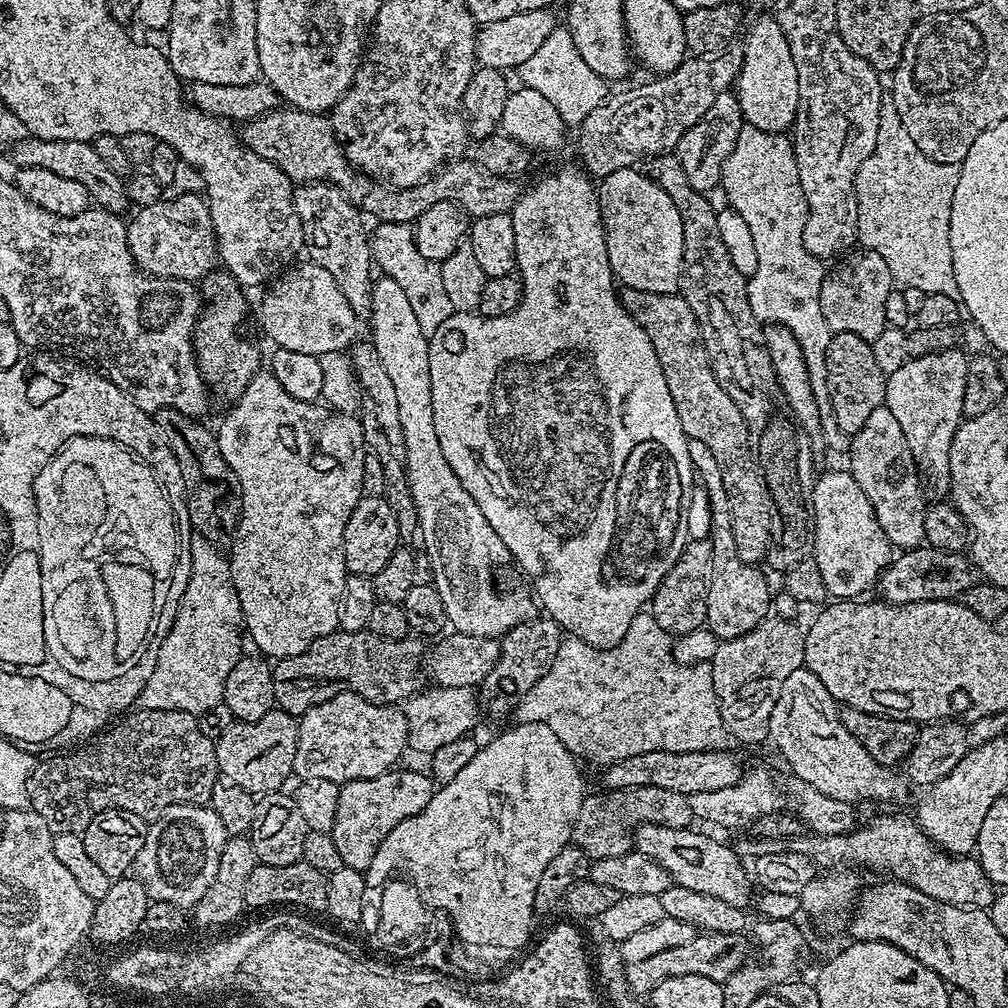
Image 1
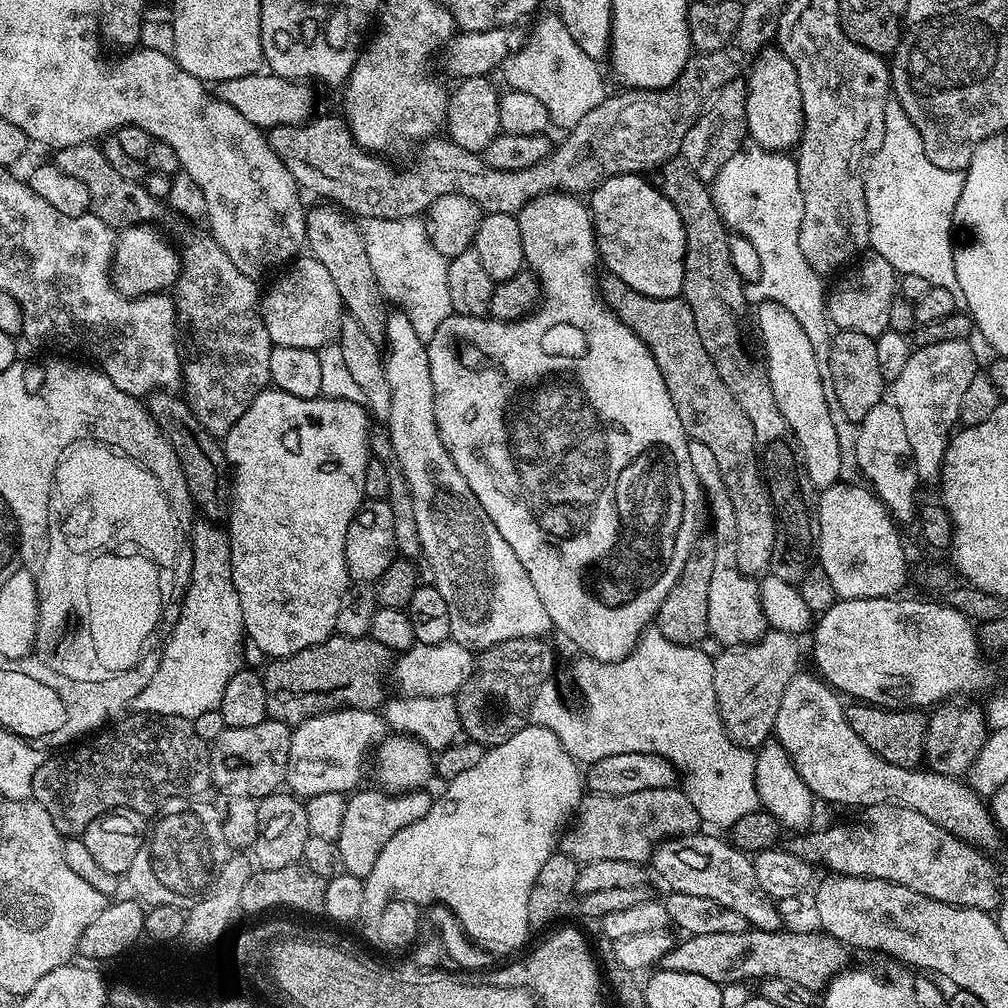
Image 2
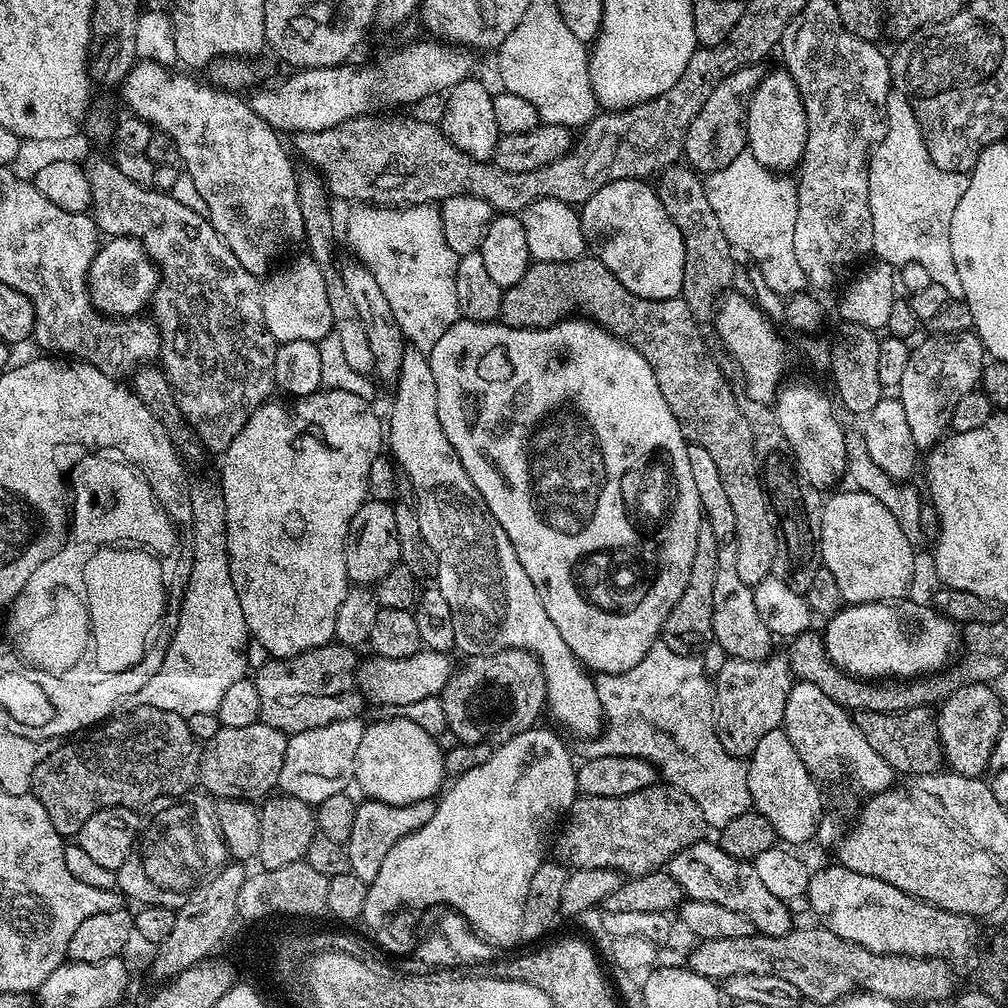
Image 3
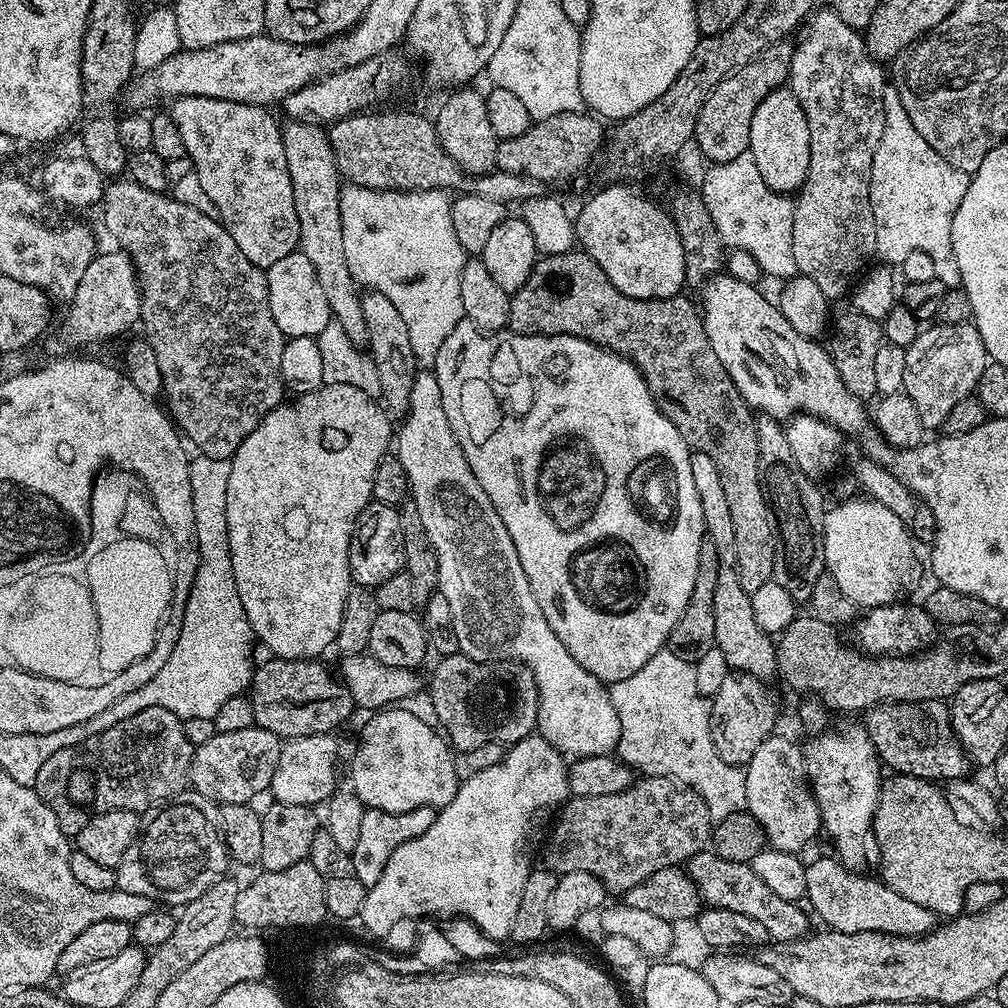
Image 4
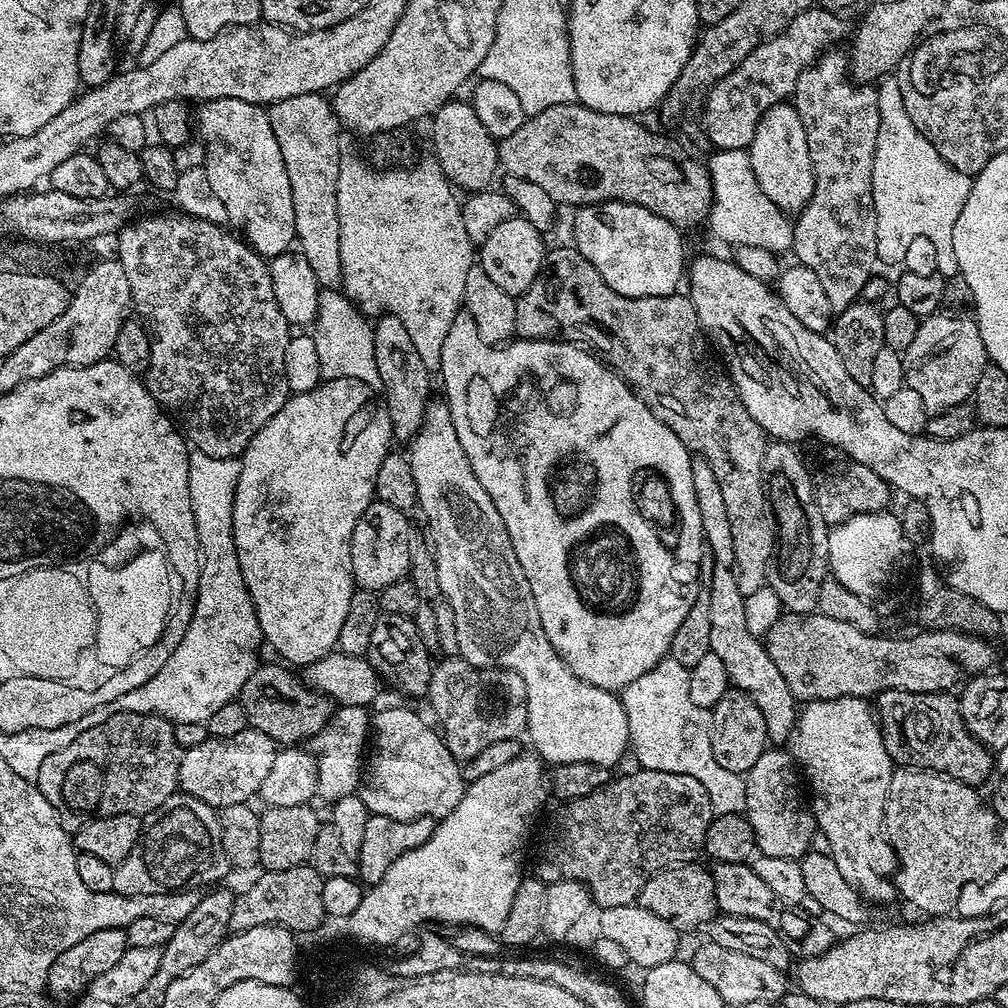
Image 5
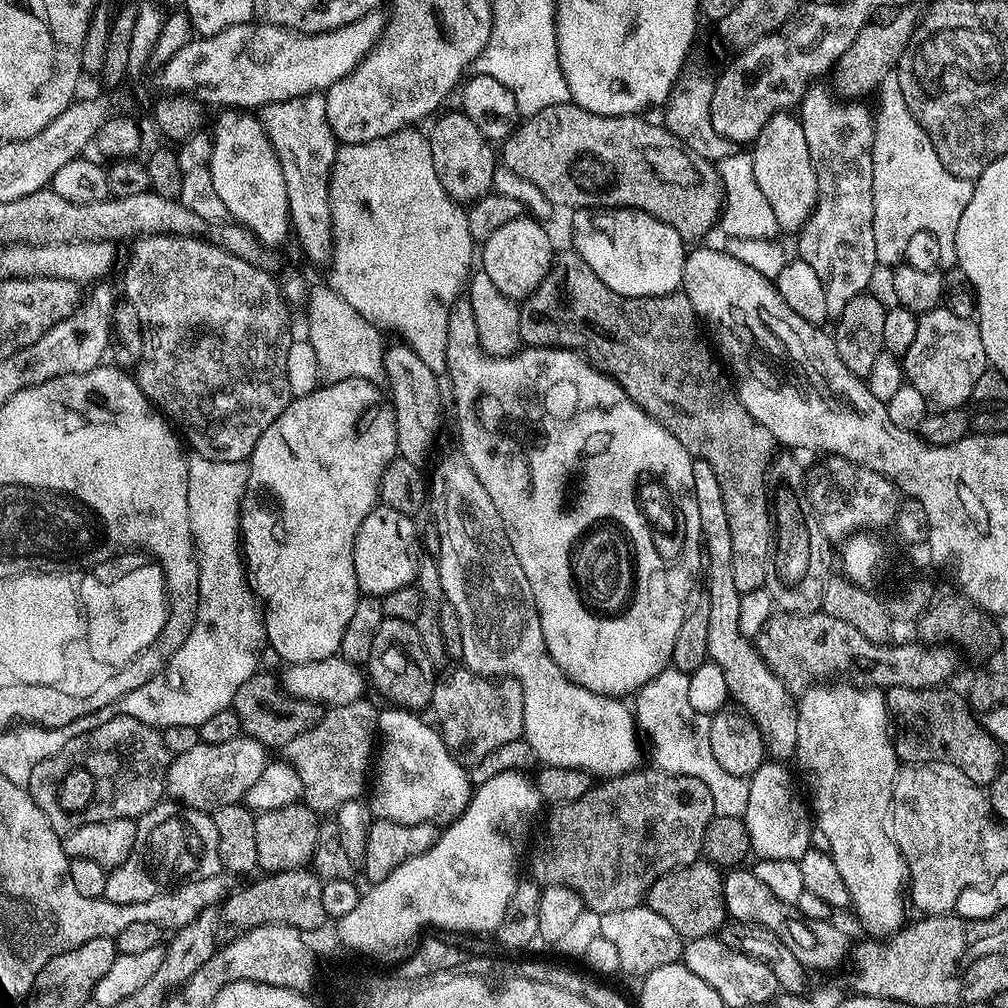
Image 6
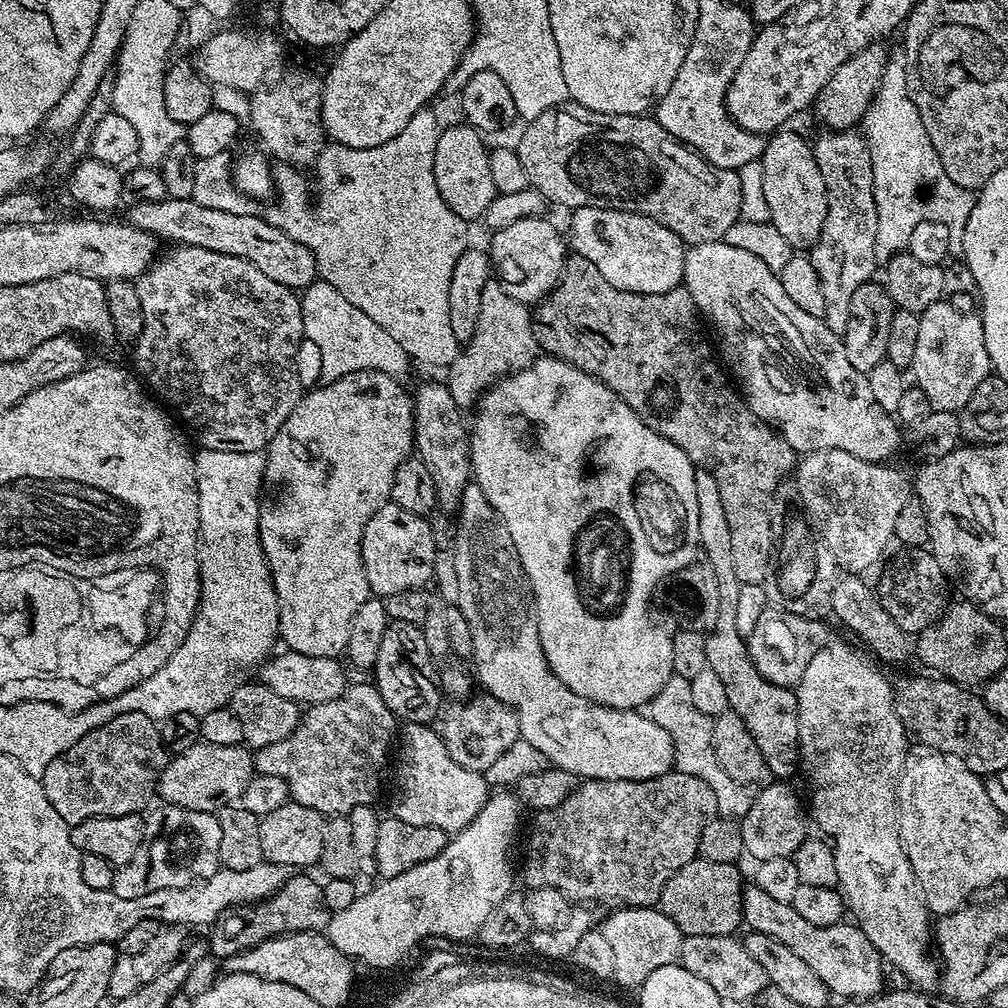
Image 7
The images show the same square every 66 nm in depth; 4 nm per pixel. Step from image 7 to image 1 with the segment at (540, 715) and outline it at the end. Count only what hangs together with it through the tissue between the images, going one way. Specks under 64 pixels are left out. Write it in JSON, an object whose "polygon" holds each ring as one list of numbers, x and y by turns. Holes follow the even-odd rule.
{"polygon":[[381,275,372,285,372,336,370,342,378,350,378,359,390,374,390,382,394,382,394,391,398,397,398,422,402,426,404,439,405,468,408,469,408,484,412,488,412,497,419,520,419,539,432,543,432,583,442,598,442,606,446,606,446,618,449,625,461,636,504,636,510,628,523,624,533,615,534,600,527,591,515,592,512,588,495,588,496,568,509,563,510,557,502,538,494,534,494,526,486,522,486,514,478,510,474,498,466,494,466,486,458,482,458,474,450,470,450,462,446,462,446,454,442,454,442,446,438,446,438,434,434,434,434,410,430,402,430,354,428,353,429,337,418,326,418,318,410,306,410,298,402,291,402,286,386,275]]}

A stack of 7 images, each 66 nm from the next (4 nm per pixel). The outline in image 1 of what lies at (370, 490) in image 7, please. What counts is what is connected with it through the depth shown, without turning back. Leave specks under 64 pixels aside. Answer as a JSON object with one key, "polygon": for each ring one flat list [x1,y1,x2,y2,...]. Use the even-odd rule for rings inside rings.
{"polygon":[[261,370,256,377,248,383,246,390,231,405,228,417,221,422,216,432,216,441,222,450,222,458,234,470,234,474,240,483,240,519,237,522,234,539,231,541,230,570,234,578,234,590,238,590,238,602,242,606,244,626,247,639,256,643,255,651,268,658,283,658,302,654,318,638,337,631,338,602,342,598,342,586,344,579,349,576,348,567,344,561,344,535,346,534,346,522,350,522,350,514,354,514,354,506,364,496,362,490,362,466,366,449,364,447,364,431,359,419,355,415,346,412,333,412,323,403,308,403,292,398,282,388,271,370]]}

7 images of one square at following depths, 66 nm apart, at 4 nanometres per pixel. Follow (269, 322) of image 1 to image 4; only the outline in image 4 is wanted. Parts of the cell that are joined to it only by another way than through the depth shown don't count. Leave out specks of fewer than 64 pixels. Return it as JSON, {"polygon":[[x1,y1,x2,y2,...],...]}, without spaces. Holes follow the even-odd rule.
{"polygon":[[299,250,277,260,265,271,268,284,268,301,274,322,287,337,316,337,331,323,332,317,326,294,319,285,318,276,310,260]]}

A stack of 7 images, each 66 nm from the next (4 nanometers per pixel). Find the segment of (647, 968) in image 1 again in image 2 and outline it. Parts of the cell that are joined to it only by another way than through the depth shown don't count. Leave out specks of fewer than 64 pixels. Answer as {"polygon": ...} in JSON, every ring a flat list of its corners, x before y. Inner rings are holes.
{"polygon":[[749,927,738,934,685,935,676,947,666,954,662,967,682,974,702,974,718,985,759,982,768,978,786,978,806,986,812,993,827,988,831,980,849,967,849,949,823,930,816,932,764,932]]}

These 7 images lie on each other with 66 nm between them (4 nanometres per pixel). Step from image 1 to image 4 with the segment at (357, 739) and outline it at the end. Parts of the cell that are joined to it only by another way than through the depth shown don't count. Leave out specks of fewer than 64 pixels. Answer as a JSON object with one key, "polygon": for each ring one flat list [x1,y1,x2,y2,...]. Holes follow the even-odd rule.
{"polygon":[[323,732,287,741,280,750,278,770,274,770,270,789,271,799,278,804,294,806,323,805,338,788,336,759,340,756,340,744,336,738,335,735]]}

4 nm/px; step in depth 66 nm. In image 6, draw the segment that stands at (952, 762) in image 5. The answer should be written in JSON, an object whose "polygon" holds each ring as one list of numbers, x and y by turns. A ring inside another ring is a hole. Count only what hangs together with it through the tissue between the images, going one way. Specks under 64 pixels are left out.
{"polygon":[[894,686,887,689,886,699,891,723,894,725,896,755,904,762,944,760,952,764,970,782,987,786,1002,770,1005,749,982,725,971,704,952,686,938,688,907,688]]}

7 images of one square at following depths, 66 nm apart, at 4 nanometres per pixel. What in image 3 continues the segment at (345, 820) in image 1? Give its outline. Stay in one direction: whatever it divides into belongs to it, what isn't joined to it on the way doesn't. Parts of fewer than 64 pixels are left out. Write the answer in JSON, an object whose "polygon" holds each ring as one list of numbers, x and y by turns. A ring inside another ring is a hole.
{"polygon":[[367,798,361,799,354,810,354,826,350,830,350,838,346,845,348,850,348,866,352,873,362,882,370,885,374,878,378,878,378,870,390,854,391,848,406,834,414,834,414,830,422,830,430,818,434,818,434,810,437,801,435,799,422,802,410,802,406,806,390,806,386,802,378,802]]}

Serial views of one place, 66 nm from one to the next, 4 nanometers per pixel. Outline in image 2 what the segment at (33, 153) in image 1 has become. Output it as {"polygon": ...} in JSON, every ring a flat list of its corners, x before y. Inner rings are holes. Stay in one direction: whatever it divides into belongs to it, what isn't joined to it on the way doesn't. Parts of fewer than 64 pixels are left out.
{"polygon":[[95,143,66,146,55,149,54,156,56,156,54,163,58,170,62,170,64,174,70,174,72,178,78,178,78,182,82,182,82,186,86,186,86,190,90,190,91,207,94,209,95,215,102,218,102,222,113,226,152,224,160,222,156,220,162,219,164,212,166,213,165,205,161,201,155,200,144,189,143,183,122,178,122,174,118,170,114,170,114,166,110,166,110,162,106,162,103,147,97,146]]}

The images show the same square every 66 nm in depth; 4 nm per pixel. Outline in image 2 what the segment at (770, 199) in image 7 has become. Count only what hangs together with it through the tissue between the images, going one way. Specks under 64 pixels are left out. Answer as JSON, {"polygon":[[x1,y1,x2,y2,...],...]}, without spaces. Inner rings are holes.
{"polygon":[[769,46,757,53,747,72,746,122,751,143,771,152,787,153,795,149,804,129,804,111,794,62,786,58,779,46]]}

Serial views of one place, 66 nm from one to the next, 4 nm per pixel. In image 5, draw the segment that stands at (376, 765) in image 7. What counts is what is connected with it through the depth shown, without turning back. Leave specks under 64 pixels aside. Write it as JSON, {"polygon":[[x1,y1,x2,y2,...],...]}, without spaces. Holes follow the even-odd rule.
{"polygon":[[337,707,324,729,312,737,311,751,316,762,316,796,335,802,338,798,353,795,360,787,362,761,366,756,366,745,370,740,370,712,367,707]]}

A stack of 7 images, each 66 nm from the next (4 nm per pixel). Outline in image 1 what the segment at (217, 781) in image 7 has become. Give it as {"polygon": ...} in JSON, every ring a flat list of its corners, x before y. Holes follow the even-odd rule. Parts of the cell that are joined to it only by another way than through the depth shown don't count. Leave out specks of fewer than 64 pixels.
{"polygon":[[273,710,258,722,234,722,216,745,216,761,220,776,227,783,242,786,242,790,253,794,281,791,288,779,293,779,294,754,298,746,297,717,288,712]]}

